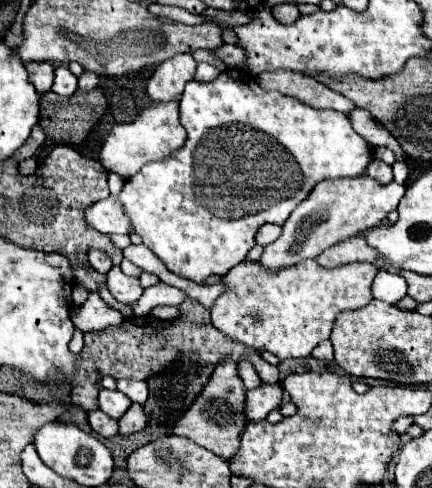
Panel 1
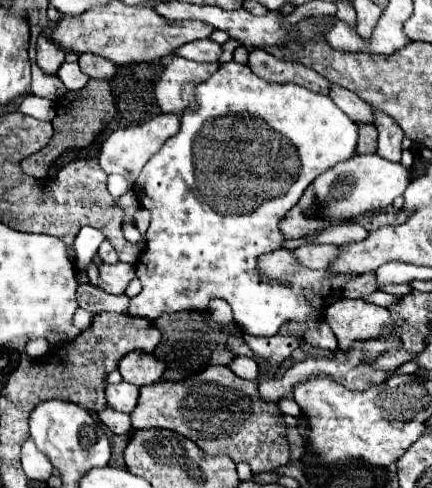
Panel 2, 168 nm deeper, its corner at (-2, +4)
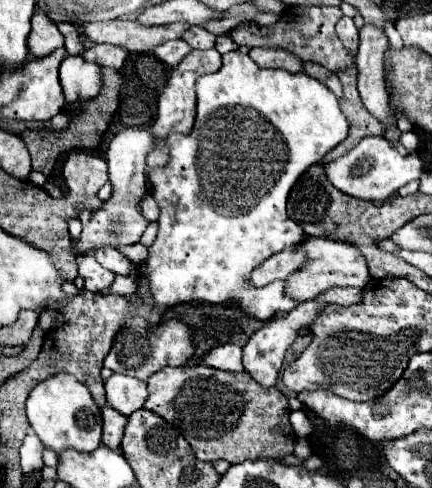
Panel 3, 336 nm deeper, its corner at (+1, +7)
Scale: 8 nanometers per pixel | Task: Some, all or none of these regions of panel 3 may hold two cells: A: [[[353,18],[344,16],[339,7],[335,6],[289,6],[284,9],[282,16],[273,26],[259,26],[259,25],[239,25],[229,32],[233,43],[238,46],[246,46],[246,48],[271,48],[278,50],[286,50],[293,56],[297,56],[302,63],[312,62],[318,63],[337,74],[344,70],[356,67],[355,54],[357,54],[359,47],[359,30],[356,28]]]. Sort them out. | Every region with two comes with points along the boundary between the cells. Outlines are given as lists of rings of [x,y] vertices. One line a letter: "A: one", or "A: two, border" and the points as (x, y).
A: two, border (342, 14), (334, 25), (334, 29), (341, 42), (354, 55)

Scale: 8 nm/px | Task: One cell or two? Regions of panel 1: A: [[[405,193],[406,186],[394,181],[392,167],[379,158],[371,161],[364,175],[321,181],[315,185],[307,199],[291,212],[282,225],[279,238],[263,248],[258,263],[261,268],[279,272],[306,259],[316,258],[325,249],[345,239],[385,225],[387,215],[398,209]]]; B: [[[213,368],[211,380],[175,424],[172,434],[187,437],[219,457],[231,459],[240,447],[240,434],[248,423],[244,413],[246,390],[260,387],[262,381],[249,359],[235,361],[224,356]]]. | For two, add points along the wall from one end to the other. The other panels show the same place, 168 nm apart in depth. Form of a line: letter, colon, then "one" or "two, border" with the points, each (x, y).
A: two, border (366, 173), (381, 184), (391, 182), (393, 179)
B: two, border (238, 361), (237, 373), (245, 390)

